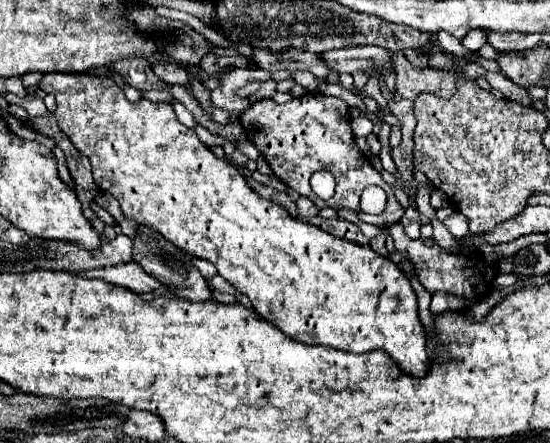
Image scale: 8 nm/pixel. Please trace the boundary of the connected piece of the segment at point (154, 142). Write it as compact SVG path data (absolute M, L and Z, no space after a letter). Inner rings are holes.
M43 74L41 82L39 82L39 88L45 90L47 94L55 94L57 98L57 110L55 110L55 118L57 118L57 124L59 128L71 138L71 142L75 144L75 148L85 154L89 160L91 160L91 166L93 166L93 178L95 182L99 184L99 188L103 192L109 192L113 194L121 208L123 208L123 214L139 224L149 224L153 226L155 230L159 230L169 242L173 242L175 246L179 246L181 250L197 256L197 258L203 258L203 260L209 260L211 264L215 264L219 276L223 276L229 284L233 284L241 294L245 294L255 312L265 318L267 322L271 322L273 326L277 326L283 334L287 334L289 338L297 340L297 342L303 342L303 344L321 344L321 346L331 346L331 348L337 348L337 350L343 350L343 352L353 352L353 354L363 354L363 352L371 352L371 350L383 350L387 352L389 356L393 356L395 364L399 364L399 368L409 374L409 376L425 376L427 370L431 368L431 360L429 360L429 354L427 354L427 336L425 336L425 328L419 320L419 312L417 312L417 296L409 284L409 278L401 272L401 268L397 264L393 264L389 258L373 252L369 246L357 246L355 242L345 242L343 238L333 238L331 234L325 234L325 230L309 224L309 222L301 222L301 220L295 220L291 218L285 208L281 208L279 204L275 202L269 202L265 198L261 198L257 192L253 192L245 180L245 176L233 166L229 164L227 160L219 160L195 134L193 128L187 128L183 126L177 116L175 116L175 110L171 104L167 102L151 102L147 98L139 100L139 102L129 102L125 98L125 92L123 88L113 80L113 78L105 78L105 76L99 76L99 74Z

